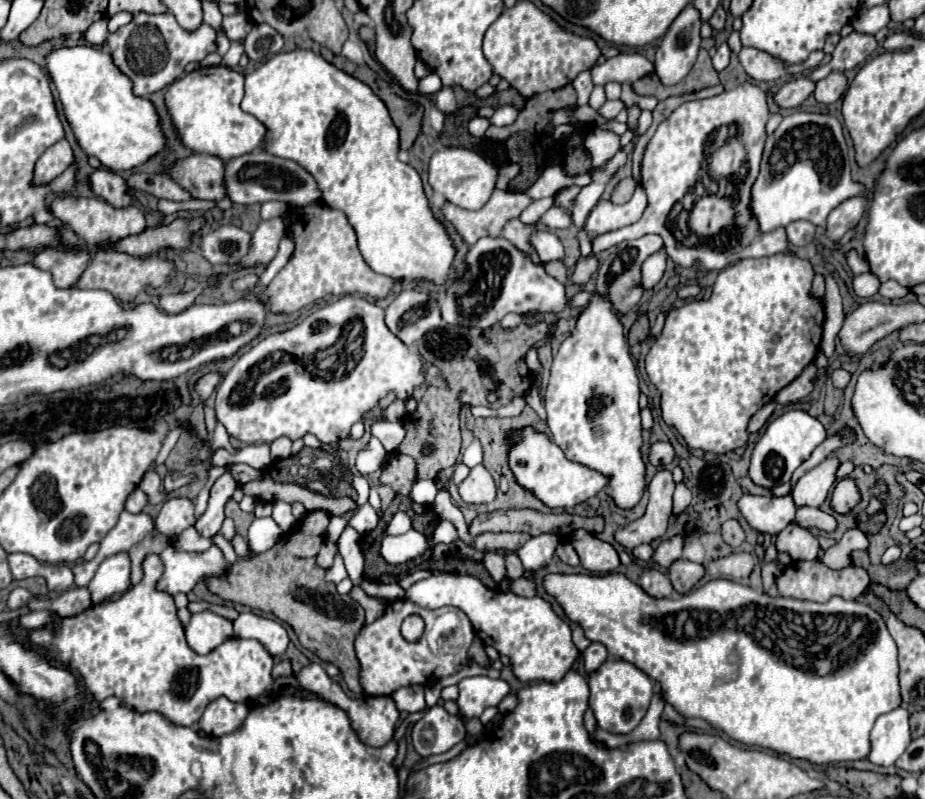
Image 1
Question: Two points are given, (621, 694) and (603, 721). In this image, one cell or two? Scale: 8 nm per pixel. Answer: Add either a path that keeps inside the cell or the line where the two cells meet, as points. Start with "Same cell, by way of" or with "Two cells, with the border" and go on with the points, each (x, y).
Same cell, by way of (617, 703), (601, 701)

